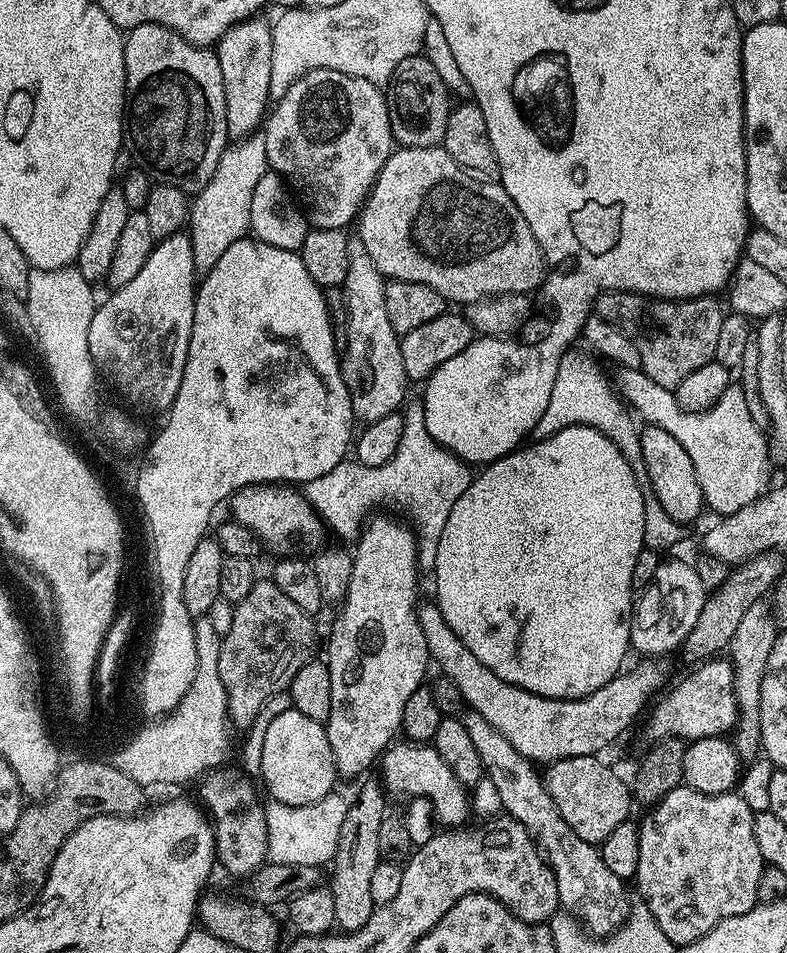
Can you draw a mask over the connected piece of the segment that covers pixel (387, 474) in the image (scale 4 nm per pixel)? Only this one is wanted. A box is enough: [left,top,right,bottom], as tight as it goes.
[304,399,474,571]

